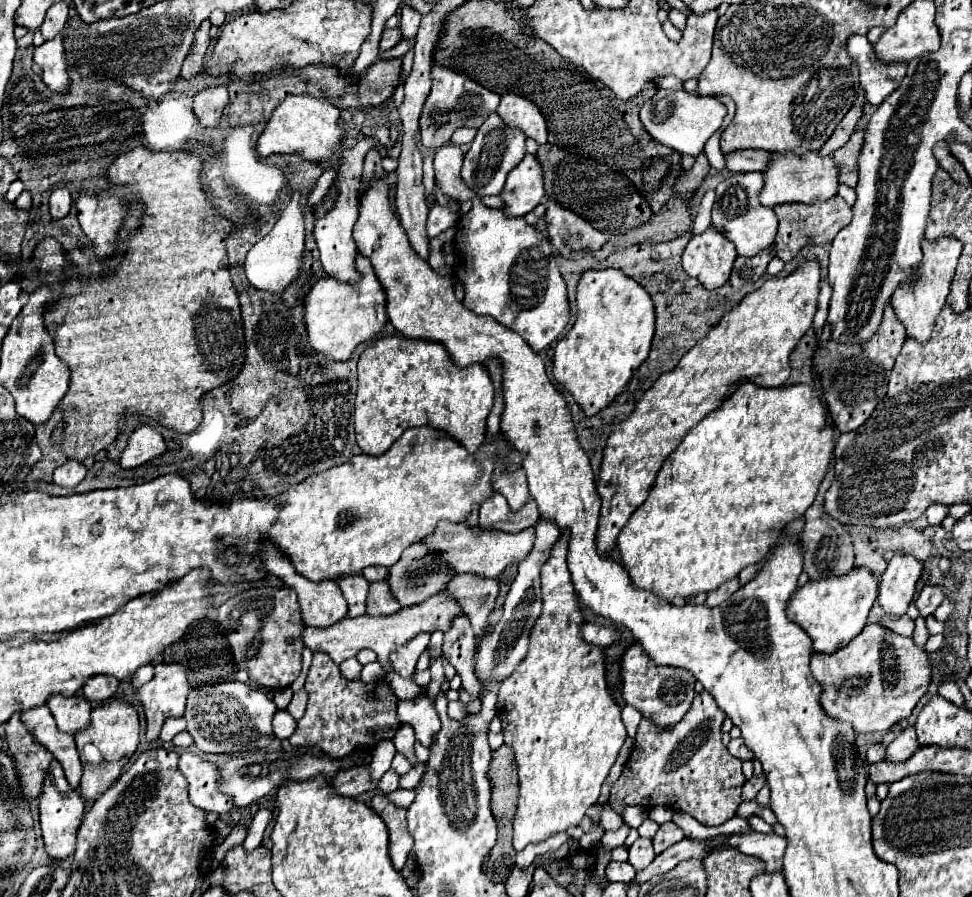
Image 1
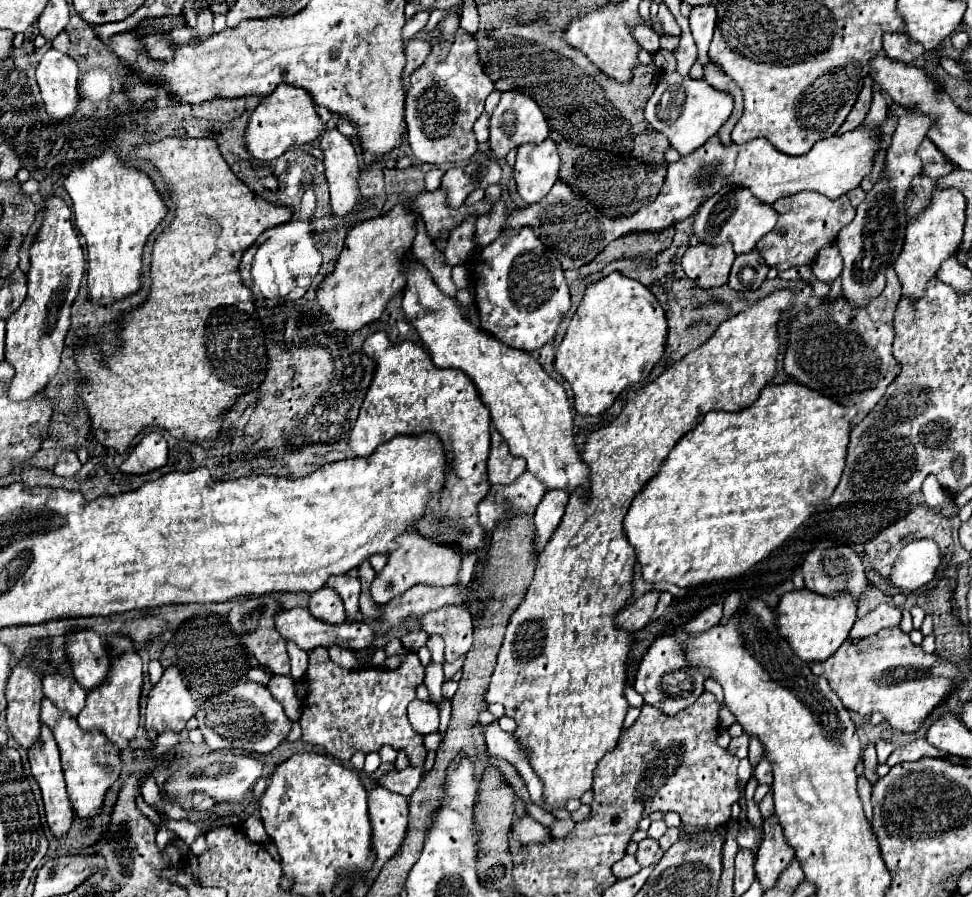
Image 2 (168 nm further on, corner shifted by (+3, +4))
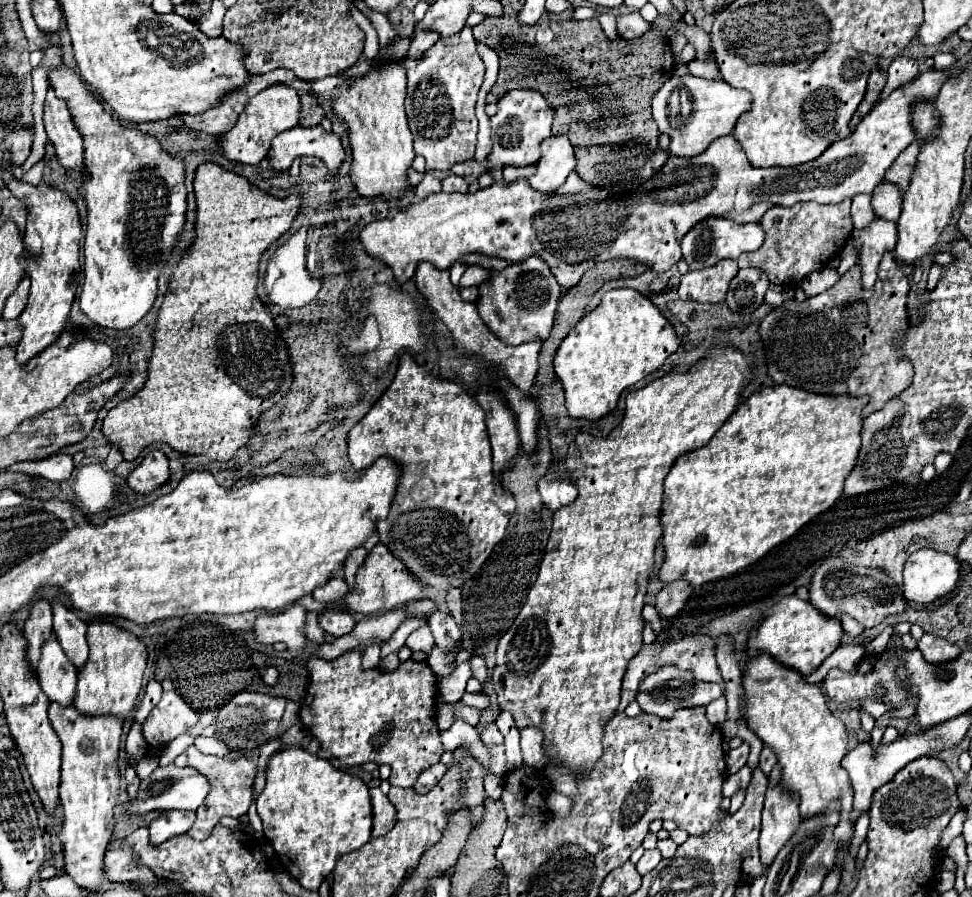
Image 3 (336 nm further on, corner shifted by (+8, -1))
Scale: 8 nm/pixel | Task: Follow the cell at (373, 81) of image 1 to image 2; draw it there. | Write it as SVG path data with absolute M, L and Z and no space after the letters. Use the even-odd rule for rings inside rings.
M410 40L406 44L406 66L404 66L404 78L410 78L410 74L426 60L430 54L432 42L428 40Z

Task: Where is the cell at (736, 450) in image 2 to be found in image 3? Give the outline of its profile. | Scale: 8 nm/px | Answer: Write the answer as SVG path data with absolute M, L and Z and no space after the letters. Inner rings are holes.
M773 385L773 387L767 387L759 393L753 393L749 399L745 399L737 407L737 411L725 421L725 425L711 437L711 441L707 445L681 455L673 463L669 475L665 477L665 485L663 485L665 495L663 495L661 515L659 515L661 527L663 527L661 545L665 551L665 559L663 559L663 565L659 569L659 581L671 583L675 579L683 579L683 581L691 583L691 587L701 587L703 583L729 577L729 575L737 573L739 569L761 559L775 545L783 543L791 535L795 535L815 515L827 511L843 495L843 481L855 465L855 459L857 459L857 453L861 447L861 423L863 423L861 409L865 405L867 405L867 397L829 397L829 395L817 395L817 393L809 393L803 389L795 389L789 385Z

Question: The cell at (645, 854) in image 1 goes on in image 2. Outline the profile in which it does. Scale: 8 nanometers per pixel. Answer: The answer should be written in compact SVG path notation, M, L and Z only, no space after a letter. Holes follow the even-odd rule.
M652 838L642 840L640 846L638 846L638 852L636 852L636 860L640 862L640 866L652 866L662 856L664 856L664 850L660 848L658 840L652 840Z

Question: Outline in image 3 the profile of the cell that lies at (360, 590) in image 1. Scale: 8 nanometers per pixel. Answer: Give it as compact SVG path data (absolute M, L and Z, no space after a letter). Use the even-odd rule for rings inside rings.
M333 577L327 585L317 587L311 595L313 595L313 599L317 599L317 601L321 601L325 605L337 605L337 603L343 601L347 591L349 591L347 583L341 577Z

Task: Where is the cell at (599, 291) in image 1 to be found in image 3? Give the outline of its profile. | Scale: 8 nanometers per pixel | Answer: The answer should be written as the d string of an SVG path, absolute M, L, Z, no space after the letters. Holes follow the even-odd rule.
M611 289L605 293L601 303L585 313L581 321L569 331L569 335L563 339L563 343L557 349L557 355L553 359L555 375L563 383L565 389L565 403L571 417L581 417L589 421L597 421L611 413L617 407L617 399L623 389L639 383L649 373L657 371L665 359L677 351L679 337L675 335L671 323L661 315L661 311L639 291L635 289Z

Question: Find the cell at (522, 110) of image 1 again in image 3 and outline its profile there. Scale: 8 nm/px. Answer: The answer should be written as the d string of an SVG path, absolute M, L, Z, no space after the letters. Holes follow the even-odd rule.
M517 89L505 93L497 103L497 113L491 117L491 153L487 155L487 165L533 165L541 157L541 141L551 137L553 111L543 95L535 91Z

